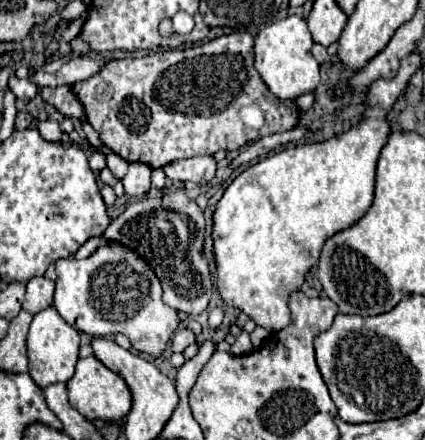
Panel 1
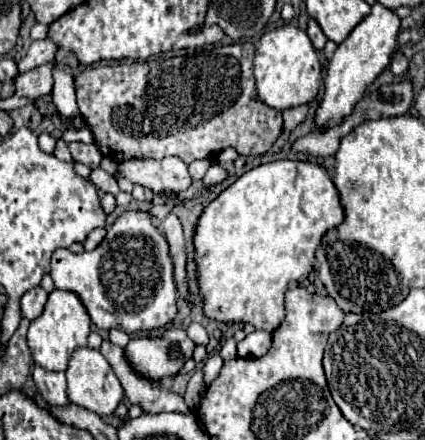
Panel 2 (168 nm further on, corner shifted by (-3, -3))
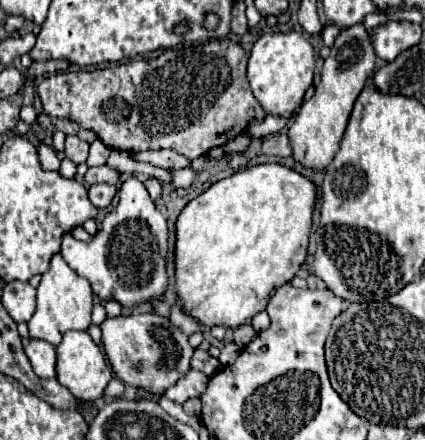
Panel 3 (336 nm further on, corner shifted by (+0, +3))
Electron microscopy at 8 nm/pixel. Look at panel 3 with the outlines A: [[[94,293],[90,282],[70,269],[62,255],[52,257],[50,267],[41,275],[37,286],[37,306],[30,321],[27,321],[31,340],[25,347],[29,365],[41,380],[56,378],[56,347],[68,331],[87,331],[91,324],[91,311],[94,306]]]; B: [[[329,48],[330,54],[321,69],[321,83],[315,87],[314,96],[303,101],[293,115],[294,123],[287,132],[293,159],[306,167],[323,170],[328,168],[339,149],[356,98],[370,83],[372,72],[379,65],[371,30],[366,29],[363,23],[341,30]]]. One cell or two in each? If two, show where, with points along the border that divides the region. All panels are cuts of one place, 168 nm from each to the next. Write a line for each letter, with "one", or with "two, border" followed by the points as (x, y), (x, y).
A: two, border (31, 340), (46, 340), (55, 348)
B: one

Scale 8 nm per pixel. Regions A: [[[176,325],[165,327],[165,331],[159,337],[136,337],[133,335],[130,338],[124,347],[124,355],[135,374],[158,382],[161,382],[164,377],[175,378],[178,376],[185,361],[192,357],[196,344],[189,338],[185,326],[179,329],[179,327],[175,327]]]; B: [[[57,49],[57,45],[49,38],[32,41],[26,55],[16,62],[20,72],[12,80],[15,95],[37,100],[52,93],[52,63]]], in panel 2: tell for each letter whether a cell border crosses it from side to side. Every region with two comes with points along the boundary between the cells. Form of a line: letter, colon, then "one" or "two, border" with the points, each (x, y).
A: one
B: two, border (52, 62), (49, 61), (19, 72)

